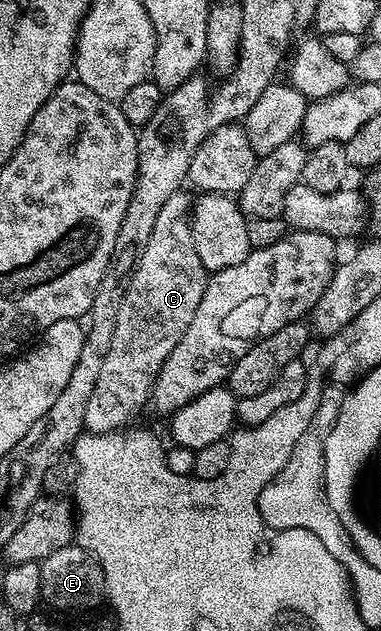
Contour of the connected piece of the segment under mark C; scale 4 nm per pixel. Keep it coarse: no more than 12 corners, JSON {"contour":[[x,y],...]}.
{"contour":[[168,196],[120,306],[84,427],[149,403],[208,271],[192,198]]}

